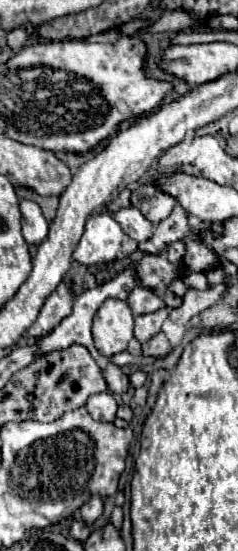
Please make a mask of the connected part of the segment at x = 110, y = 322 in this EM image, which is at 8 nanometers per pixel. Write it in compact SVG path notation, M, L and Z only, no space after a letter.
M109 297L93 319L93 341L103 357L111 357L127 349L133 337L133 313L127 301Z

